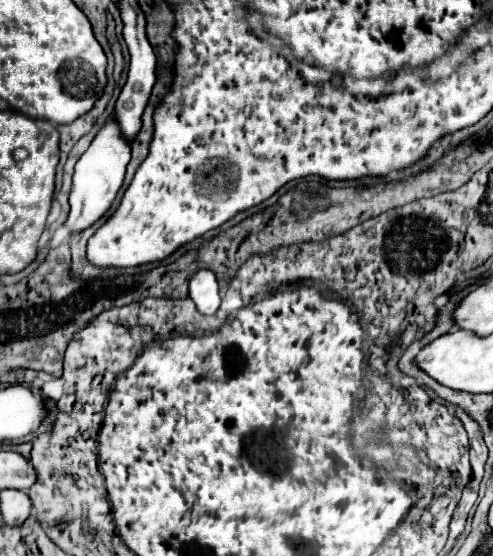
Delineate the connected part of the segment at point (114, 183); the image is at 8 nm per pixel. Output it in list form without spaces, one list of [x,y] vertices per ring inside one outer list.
[[[106,119],[104,127],[96,133],[90,147],[78,159],[72,177],[72,193],[70,193],[70,215],[66,227],[72,233],[80,233],[82,229],[96,223],[112,205],[116,193],[120,191],[126,175],[126,165],[130,161],[130,141],[120,131],[120,123],[116,119]]]

